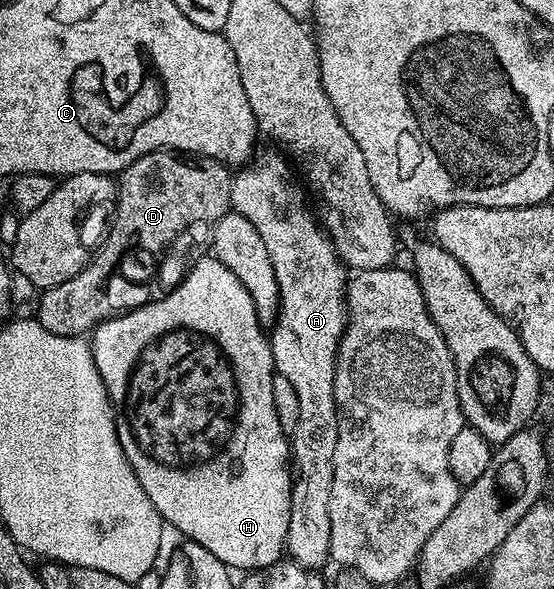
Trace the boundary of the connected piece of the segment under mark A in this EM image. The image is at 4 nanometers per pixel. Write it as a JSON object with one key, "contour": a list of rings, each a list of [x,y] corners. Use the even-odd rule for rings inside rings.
{"contour":[[[254,154],[251,162],[232,176],[229,206],[255,225],[267,245],[280,299],[280,311],[271,327],[273,366],[276,374],[295,385],[299,396],[299,425],[291,433],[295,478],[285,538],[287,555],[299,565],[321,569],[330,562],[331,481],[335,473],[335,441],[339,437],[335,369],[347,318],[347,268],[321,226],[290,160],[284,154],[276,154]]]}

